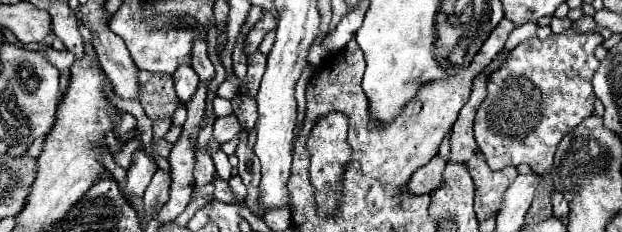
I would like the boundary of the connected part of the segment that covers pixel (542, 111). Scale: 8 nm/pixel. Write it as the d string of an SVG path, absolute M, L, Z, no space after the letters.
M567 29L561 35L551 35L549 39L541 41L537 37L519 43L511 53L509 59L503 63L499 71L495 71L487 81L487 97L477 109L475 117L475 139L485 155L489 167L493 171L501 171L509 165L529 163L535 173L547 175L553 165L553 155L559 141L571 133L585 117L593 115L595 93L591 87L591 79L599 61L595 59L595 49L603 43L601 33L577 33Z

